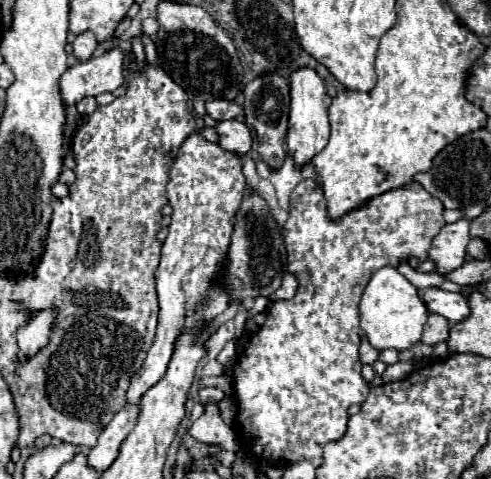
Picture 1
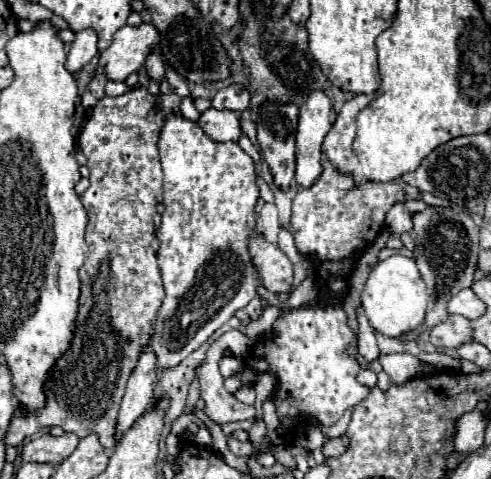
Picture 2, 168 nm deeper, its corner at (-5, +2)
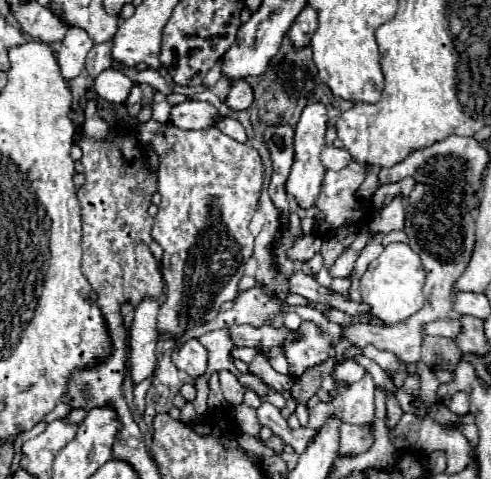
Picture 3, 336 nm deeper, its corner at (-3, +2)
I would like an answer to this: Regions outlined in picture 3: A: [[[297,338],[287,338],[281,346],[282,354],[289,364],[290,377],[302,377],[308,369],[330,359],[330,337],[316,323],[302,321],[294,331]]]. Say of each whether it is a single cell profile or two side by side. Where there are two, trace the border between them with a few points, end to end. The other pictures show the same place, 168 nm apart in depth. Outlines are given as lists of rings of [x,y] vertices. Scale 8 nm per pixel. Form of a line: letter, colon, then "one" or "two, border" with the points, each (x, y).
A: one

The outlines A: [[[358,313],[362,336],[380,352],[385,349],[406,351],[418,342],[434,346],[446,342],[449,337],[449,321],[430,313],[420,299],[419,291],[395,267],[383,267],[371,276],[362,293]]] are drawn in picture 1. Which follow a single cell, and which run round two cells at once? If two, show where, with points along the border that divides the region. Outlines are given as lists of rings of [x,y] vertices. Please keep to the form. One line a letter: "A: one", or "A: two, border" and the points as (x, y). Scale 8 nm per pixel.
A: two, border (430, 313), (422, 328), (421, 341)

